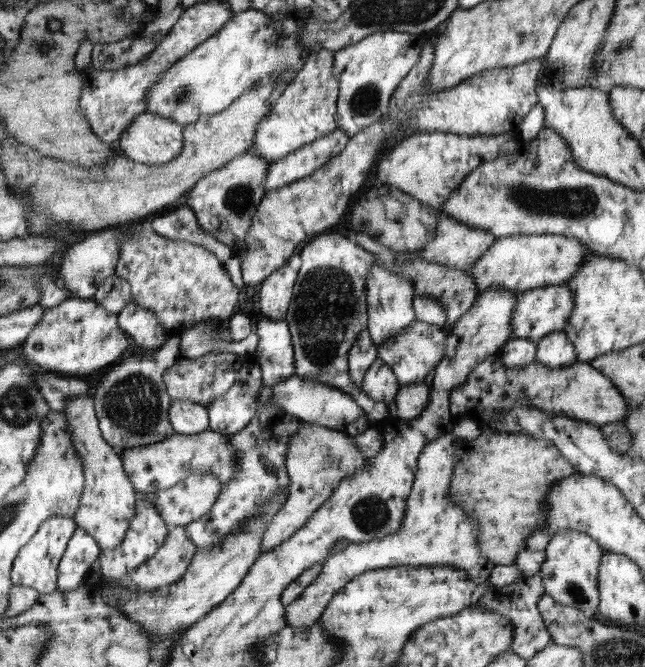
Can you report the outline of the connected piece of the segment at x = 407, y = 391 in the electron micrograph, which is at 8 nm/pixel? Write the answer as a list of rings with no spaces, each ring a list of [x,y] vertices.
[[[427,382],[403,384],[394,401],[387,404],[390,415],[410,420],[420,415],[428,405],[430,385]]]

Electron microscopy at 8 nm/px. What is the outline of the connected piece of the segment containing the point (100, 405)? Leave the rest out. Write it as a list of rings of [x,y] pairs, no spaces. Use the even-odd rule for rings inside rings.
[[[173,333],[160,349],[133,353],[97,376],[92,393],[95,413],[102,437],[117,452],[154,444],[174,435],[169,422],[173,399],[165,384],[165,374],[166,369],[180,358],[180,339],[179,333]]]

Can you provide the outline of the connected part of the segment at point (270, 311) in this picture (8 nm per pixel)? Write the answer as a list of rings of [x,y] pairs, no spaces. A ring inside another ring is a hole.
[[[293,263],[282,265],[266,281],[261,283],[260,312],[270,319],[282,319],[293,300],[293,287],[297,283]]]

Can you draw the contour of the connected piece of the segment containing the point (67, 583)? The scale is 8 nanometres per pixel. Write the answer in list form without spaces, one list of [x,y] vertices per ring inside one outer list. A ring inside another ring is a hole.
[[[78,527],[58,566],[57,590],[72,592],[80,584],[87,584],[85,581],[88,574],[92,574],[92,564],[99,560],[100,555],[100,545],[96,539]]]

